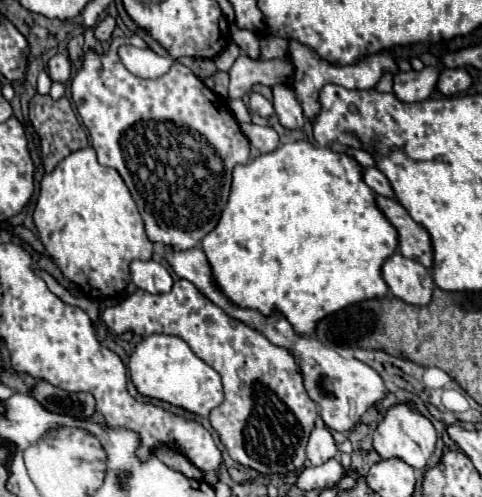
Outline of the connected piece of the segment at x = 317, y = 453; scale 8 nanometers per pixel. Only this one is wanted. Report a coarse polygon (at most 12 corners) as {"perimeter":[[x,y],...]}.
{"perimeter":[[314,429],[306,447],[310,465],[336,455],[328,429]]}

